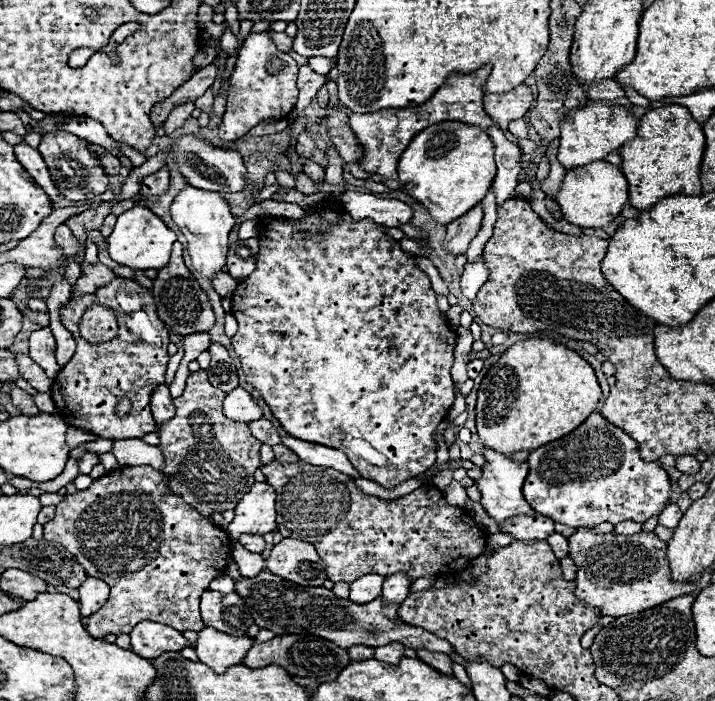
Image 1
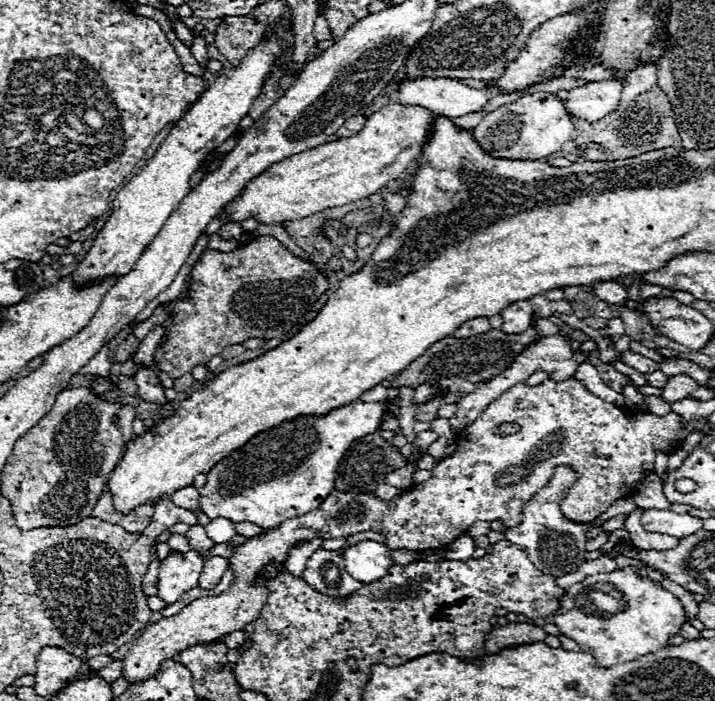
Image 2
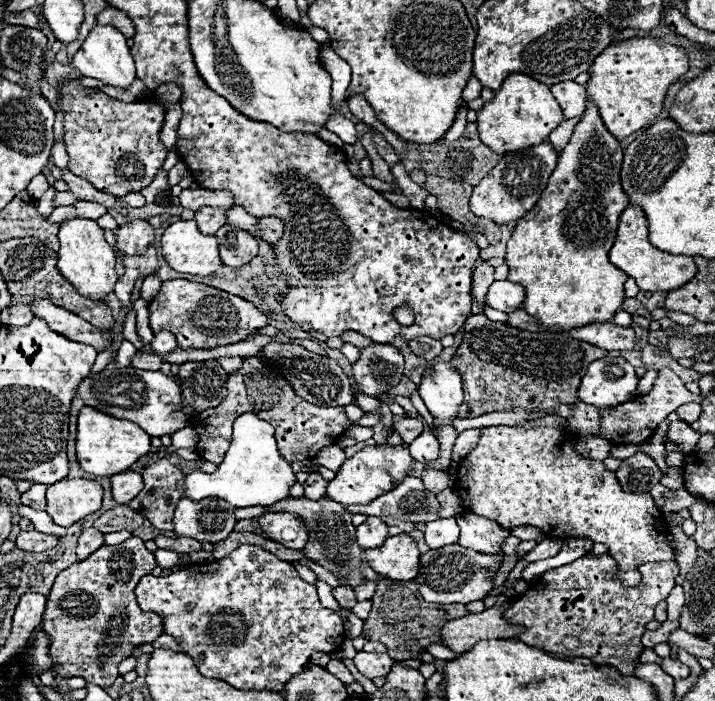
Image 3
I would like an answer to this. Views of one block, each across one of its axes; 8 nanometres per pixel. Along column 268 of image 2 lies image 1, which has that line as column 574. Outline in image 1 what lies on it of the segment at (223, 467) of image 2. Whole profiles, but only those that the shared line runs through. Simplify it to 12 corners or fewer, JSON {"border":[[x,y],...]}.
{"border":[[600,412],[528,458],[558,524],[646,522],[672,486]]}

